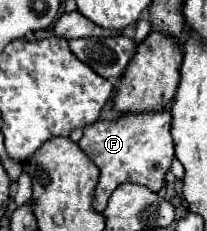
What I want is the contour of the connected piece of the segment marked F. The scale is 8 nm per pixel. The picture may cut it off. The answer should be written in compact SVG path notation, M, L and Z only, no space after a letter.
M165 107L155 113L153 111L125 113L123 117L111 121L107 119L95 121L83 129L79 147L101 171L97 193L93 197L93 205L97 211L103 211L107 207L111 193L125 181L145 185L151 191L159 191L175 159L173 137L171 137L171 109Z

